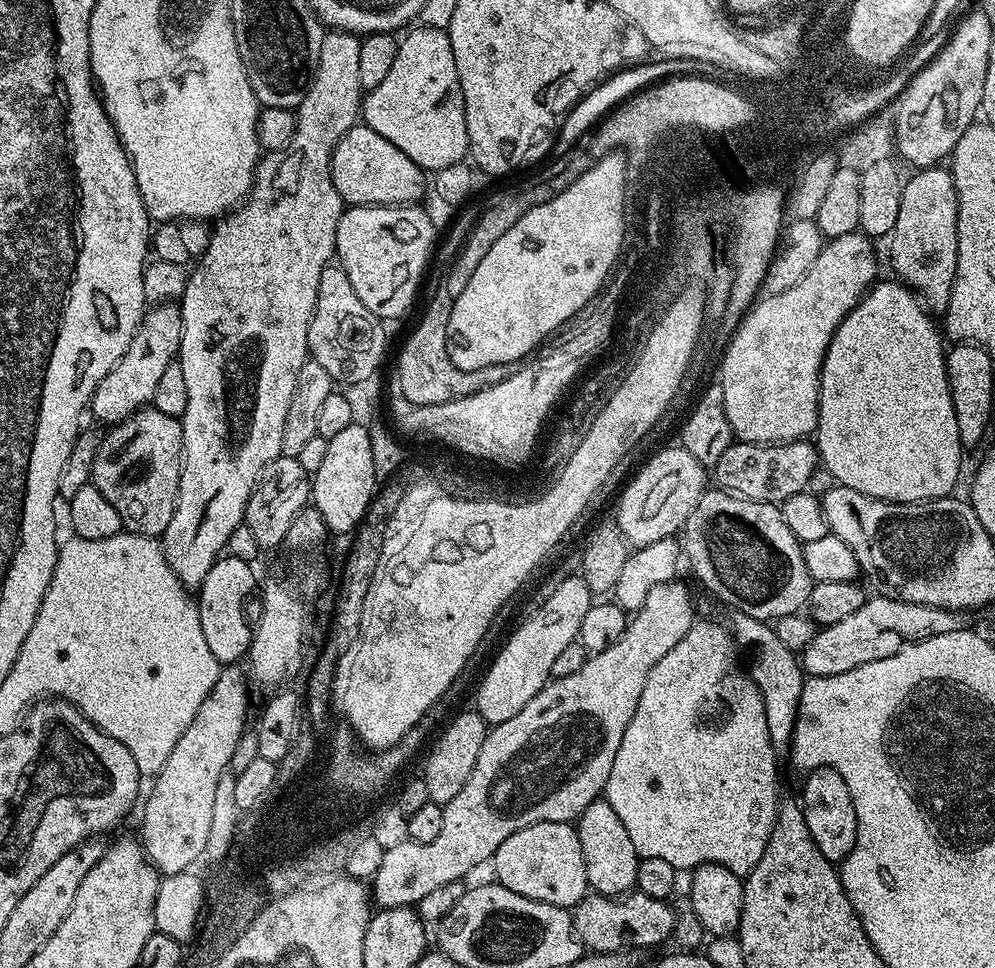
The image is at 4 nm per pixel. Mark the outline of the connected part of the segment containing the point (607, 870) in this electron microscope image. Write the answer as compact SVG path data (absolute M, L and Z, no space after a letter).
M595 800L578 817L578 831L582 842L582 852L586 858L586 878L588 887L597 896L623 897L637 887L636 875L640 869L641 857L636 855L634 842L626 834L626 826L614 814L608 801Z

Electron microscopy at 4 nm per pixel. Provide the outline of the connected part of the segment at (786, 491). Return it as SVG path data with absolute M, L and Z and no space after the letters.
M808 438L771 446L733 442L726 450L722 450L722 458L711 465L710 476L716 479L714 484L717 489L741 500L779 505L786 498L809 487L808 482L819 464L820 454L816 451L815 443Z

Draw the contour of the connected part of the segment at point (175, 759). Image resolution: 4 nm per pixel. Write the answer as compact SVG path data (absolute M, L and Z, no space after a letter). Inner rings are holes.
M232 666L221 667L220 678L211 696L206 698L198 714L194 714L194 722L190 722L182 738L178 738L174 750L170 750L170 758L166 758L166 762L160 767L155 777L156 785L153 786L152 793L144 804L144 825L140 828L140 836L144 839L142 852L147 863L157 873L164 876L189 871L193 867L191 864L196 859L201 859L207 850L218 778L221 776L222 769L229 767L231 755L234 754L234 748L238 745L240 736L246 731L244 723L248 720L247 714L244 713L244 704L240 701L244 696L244 684L240 681L236 670Z

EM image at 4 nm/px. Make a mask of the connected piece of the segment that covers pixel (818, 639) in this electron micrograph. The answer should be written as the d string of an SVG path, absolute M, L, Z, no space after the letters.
M876 594L865 602L854 614L846 614L833 624L823 625L813 639L799 653L799 667L808 676L833 676L844 674L854 666L862 666L878 658L896 654L914 640L925 640L938 634L961 631L965 613L955 608L940 608L935 602L911 604L895 596Z

